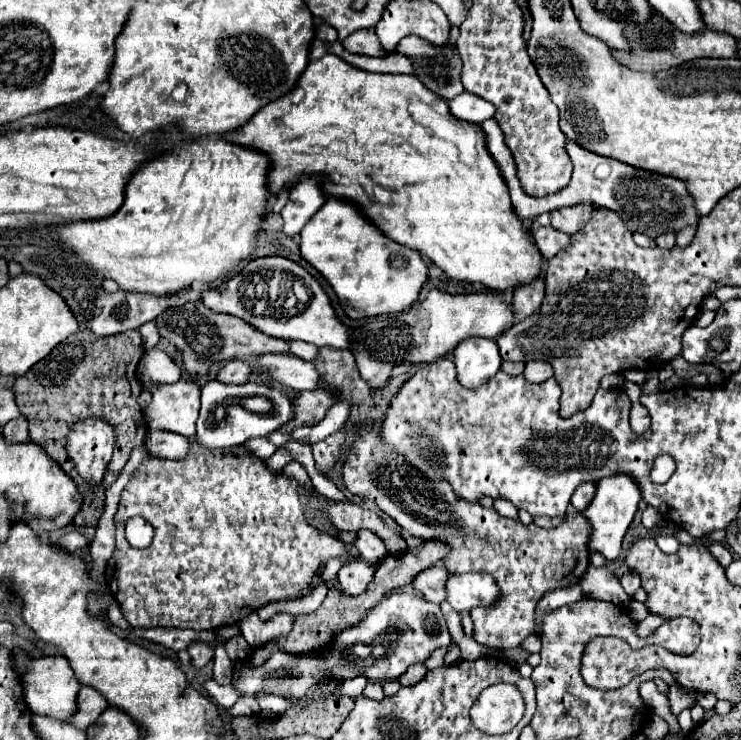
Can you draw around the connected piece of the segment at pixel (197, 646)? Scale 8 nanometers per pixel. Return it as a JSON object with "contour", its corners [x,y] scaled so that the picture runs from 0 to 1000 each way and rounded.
{"contour":[[[260,869],[252,874],[252,880],[258,885],[258,899],[263,904],[274,904],[287,891],[287,874],[282,874],[277,869]]]}

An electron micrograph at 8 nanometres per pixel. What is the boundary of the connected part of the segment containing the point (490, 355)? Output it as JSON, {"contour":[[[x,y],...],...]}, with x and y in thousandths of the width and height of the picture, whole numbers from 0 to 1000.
{"contour":[[[628,458],[611,474],[617,512],[625,523],[649,523],[676,499],[676,480],[665,458]]]}

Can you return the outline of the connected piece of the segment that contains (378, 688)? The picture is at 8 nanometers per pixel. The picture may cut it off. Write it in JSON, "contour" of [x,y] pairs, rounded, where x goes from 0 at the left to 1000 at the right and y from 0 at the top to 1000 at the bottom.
{"contour":[[[498,922],[490,934],[490,939],[509,947],[514,947],[520,942],[516,926],[511,922]]]}

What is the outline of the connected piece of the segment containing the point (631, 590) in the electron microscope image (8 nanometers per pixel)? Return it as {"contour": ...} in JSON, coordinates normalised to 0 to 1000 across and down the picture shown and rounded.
{"contour":[[[841,777],[838,780],[838,791],[841,791],[843,801],[849,807],[854,807],[860,801],[860,796],[865,793],[865,782],[862,782],[862,777]]]}

